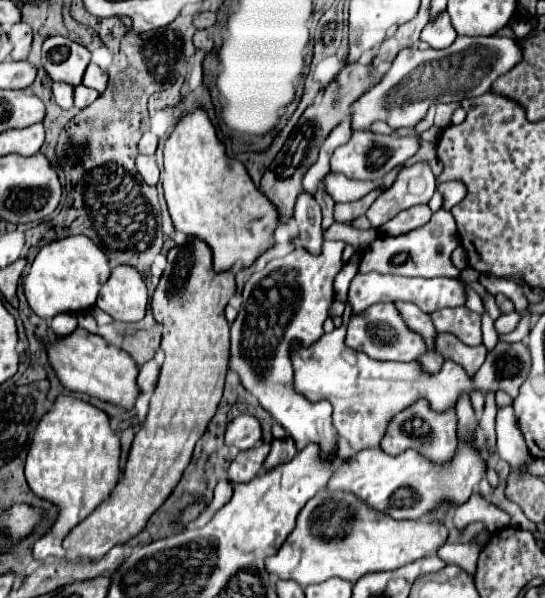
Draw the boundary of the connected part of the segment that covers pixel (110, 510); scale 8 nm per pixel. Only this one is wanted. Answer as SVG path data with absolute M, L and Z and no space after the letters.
M189 238L187 244L179 246L179 248L171 248L169 250L169 256L167 256L167 270L165 274L161 276L159 280L159 286L153 294L153 300L151 300L151 312L153 312L153 318L163 324L163 340L161 340L161 348L165 352L165 362L161 366L161 374L159 374L159 382L157 382L157 388L151 396L151 404L149 404L149 414L147 414L147 420L141 424L141 428L137 430L135 434L135 440L133 440L133 446L131 446L131 452L129 452L129 458L127 458L127 464L125 464L125 470L123 470L123 476L119 478L117 486L113 488L113 492L109 494L107 500L103 500L83 522L79 522L63 540L65 548L71 548L71 550L77 550L79 552L79 560L99 560L103 558L113 546L117 544L125 544L129 538L133 538L137 532L143 530L143 526L147 524L149 516L167 500L167 496L173 492L173 488L177 486L183 470L187 468L189 460L191 460L191 452L195 448L195 442L203 436L209 420L213 418L215 410L217 410L217 404L221 400L221 394L223 394L223 382L225 382L225 374L227 374L227 364L229 364L229 324L225 320L225 306L229 302L229 298L235 294L235 278L227 278L227 276L219 276L213 272L213 266L211 266L211 252L209 248L205 248L205 244L201 244L201 240L193 240Z

